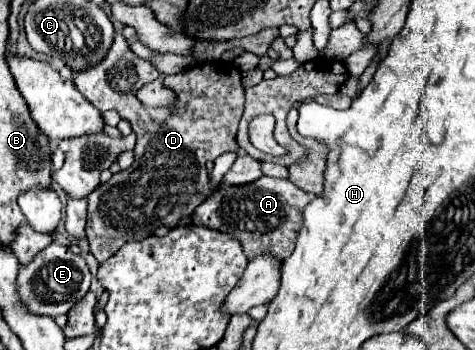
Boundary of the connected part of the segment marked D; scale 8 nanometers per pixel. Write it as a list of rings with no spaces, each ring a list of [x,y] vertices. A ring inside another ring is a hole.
[[[115,34],[113,46],[107,54],[107,58],[83,72],[77,72],[77,90],[99,110],[117,110],[121,118],[131,122],[133,132],[137,132],[137,146],[135,146],[135,162],[123,170],[113,174],[107,182],[101,182],[91,194],[89,194],[89,208],[87,208],[87,238],[93,256],[97,262],[105,262],[111,258],[123,244],[133,240],[145,240],[161,226],[173,226],[179,218],[191,216],[195,206],[203,202],[211,192],[211,174],[205,168],[207,160],[215,160],[219,154],[227,150],[237,150],[237,126],[239,118],[243,114],[245,104],[245,88],[241,84],[241,72],[231,62],[201,62],[191,68],[185,68],[177,74],[167,74],[163,78],[165,86],[173,88],[177,92],[177,106],[175,112],[171,110],[149,110],[141,106],[141,102],[135,98],[135,92],[155,78],[161,78],[163,74],[149,62],[139,58],[131,48],[129,40],[123,38],[123,34]]]

